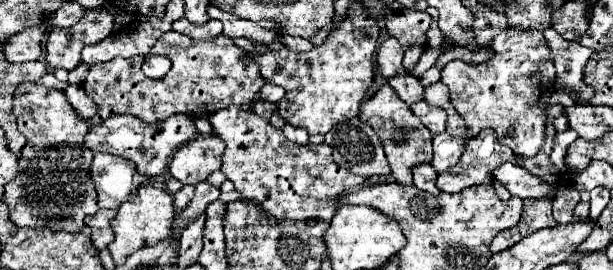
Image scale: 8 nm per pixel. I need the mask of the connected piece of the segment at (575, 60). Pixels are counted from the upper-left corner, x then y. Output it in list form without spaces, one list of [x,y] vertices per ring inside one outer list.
[[[544,30],[544,40],[552,50],[552,62],[556,66],[556,80],[578,94],[580,104],[588,104],[592,98],[592,88],[582,82],[582,70],[588,58],[592,56],[590,48],[580,46],[578,42],[564,40],[556,30]]]

